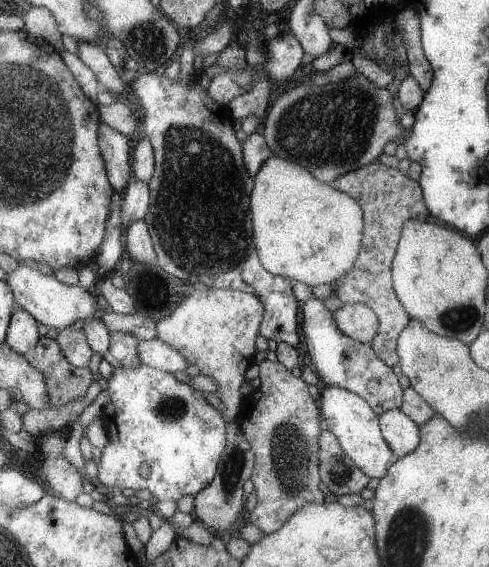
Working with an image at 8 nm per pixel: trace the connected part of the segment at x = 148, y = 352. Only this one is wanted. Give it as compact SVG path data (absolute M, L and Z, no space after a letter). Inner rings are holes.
M157 338L140 340L137 343L136 351L141 365L147 365L169 374L173 374L177 370L184 371L188 365L179 352Z

